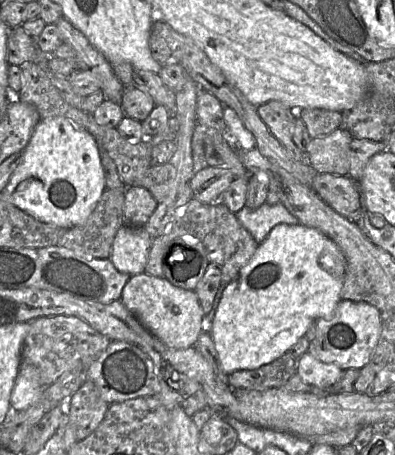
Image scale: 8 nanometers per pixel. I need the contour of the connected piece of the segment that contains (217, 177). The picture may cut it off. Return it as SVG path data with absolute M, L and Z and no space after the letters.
M210 166L197 172L190 181L193 198L214 205L215 201L225 193L236 179L234 173L227 168Z

